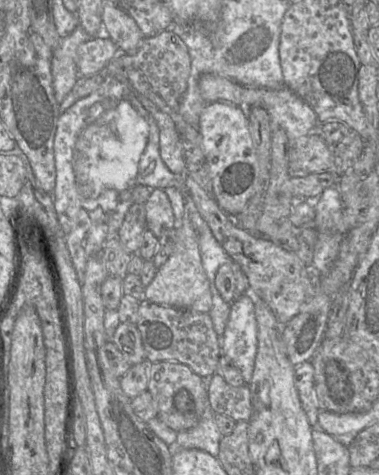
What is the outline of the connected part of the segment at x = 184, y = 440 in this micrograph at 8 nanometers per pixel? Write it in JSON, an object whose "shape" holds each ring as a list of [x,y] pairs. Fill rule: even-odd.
{"shape":[[[208,406],[198,424],[178,432],[176,441],[169,448],[171,455],[177,449],[198,449],[217,457],[221,438],[222,434],[214,421],[214,412]]]}

